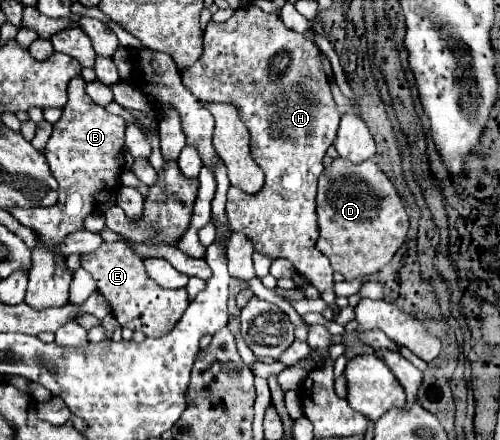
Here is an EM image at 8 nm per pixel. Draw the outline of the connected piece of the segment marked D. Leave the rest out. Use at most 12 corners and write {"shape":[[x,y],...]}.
{"shape":[[373,160],[319,176],[315,248],[345,280],[375,274],[409,230]]}

